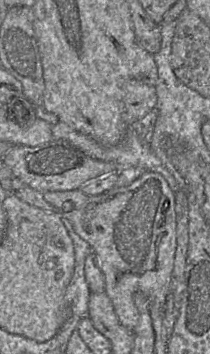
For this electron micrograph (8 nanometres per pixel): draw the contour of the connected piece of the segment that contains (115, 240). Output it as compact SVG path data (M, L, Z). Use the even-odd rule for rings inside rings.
M145 172L128 185L114 187L96 195L85 194L79 189L44 193L44 199L59 211L62 218L70 221L74 231L91 246L105 278L105 293L120 323L131 332L139 320L133 298L136 292L146 294L153 302L166 302L177 246L175 194L165 177L157 172Z

